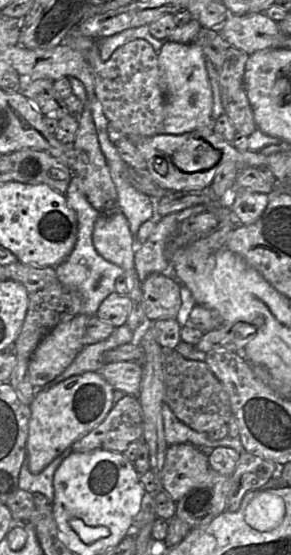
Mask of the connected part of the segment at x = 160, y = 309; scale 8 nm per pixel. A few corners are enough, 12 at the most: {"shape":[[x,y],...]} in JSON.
{"shape":[[163,273],[141,282],[150,321],[177,318],[181,284]]}

